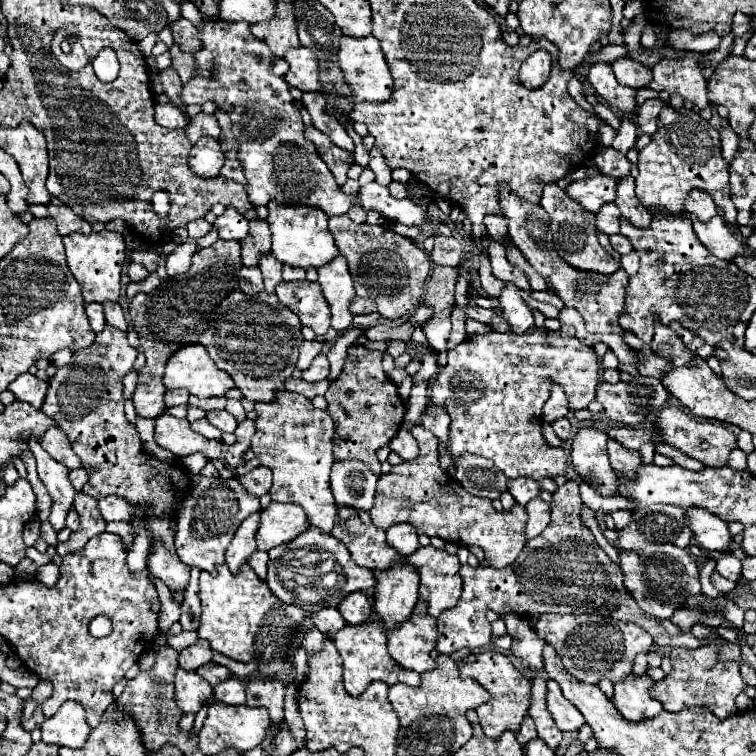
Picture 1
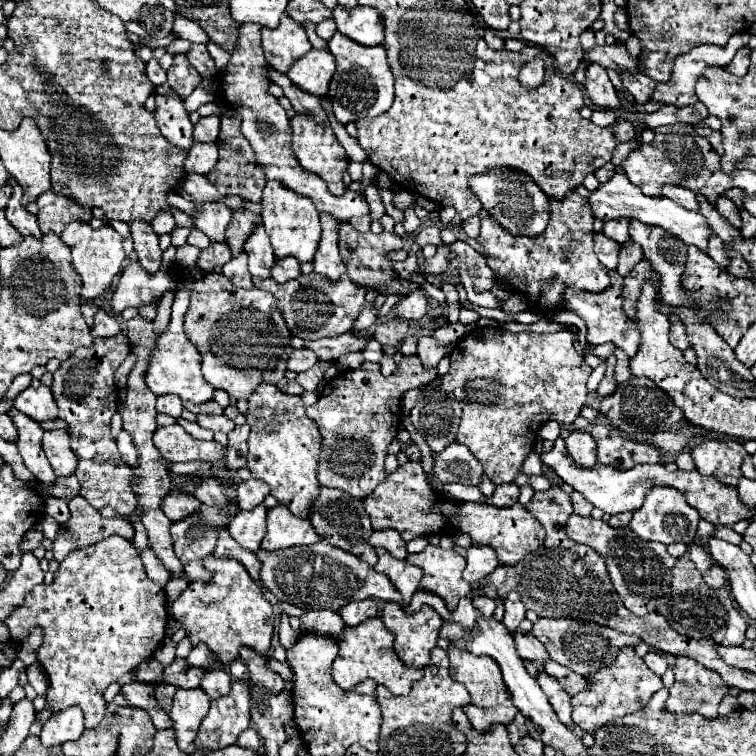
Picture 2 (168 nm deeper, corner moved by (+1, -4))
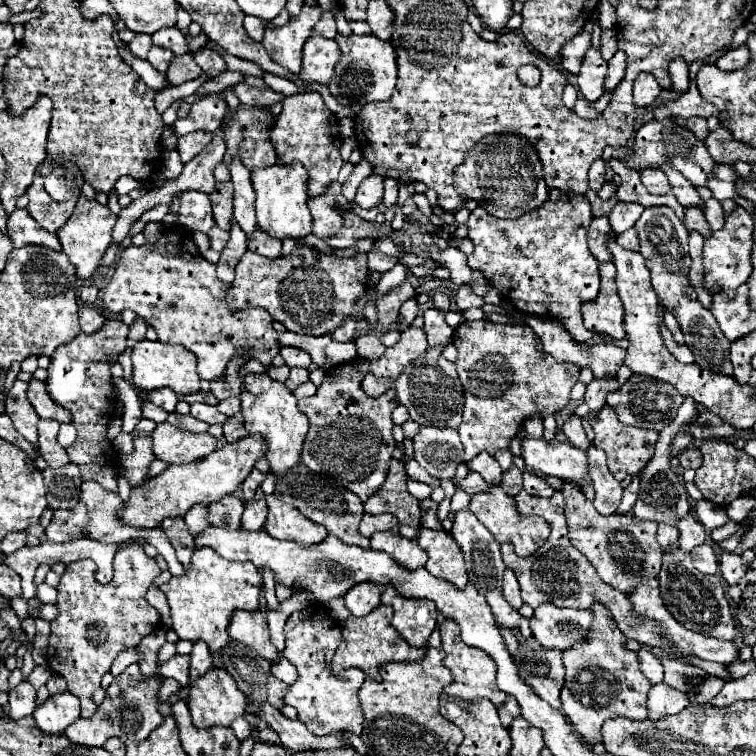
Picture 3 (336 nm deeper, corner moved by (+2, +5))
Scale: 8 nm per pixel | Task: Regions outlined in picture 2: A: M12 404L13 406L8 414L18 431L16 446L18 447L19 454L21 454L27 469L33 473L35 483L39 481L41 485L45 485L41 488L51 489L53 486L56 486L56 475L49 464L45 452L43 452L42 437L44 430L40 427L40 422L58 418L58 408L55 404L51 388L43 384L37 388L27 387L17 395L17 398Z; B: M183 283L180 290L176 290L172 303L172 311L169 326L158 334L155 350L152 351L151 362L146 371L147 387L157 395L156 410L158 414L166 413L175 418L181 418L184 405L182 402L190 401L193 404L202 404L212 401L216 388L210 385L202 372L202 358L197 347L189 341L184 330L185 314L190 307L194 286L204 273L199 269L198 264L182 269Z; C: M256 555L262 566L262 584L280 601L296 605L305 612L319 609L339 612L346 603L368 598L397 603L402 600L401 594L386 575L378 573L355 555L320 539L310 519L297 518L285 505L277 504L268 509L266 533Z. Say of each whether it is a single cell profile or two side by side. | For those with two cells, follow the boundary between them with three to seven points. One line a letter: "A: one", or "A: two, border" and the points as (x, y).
A: two, border (12, 407), (14, 406), (39, 422)
B: two, border (157, 396), (174, 393), (182, 401)
C: two, border (319, 540), (311, 544), (286, 546), (277, 550), (260, 548)

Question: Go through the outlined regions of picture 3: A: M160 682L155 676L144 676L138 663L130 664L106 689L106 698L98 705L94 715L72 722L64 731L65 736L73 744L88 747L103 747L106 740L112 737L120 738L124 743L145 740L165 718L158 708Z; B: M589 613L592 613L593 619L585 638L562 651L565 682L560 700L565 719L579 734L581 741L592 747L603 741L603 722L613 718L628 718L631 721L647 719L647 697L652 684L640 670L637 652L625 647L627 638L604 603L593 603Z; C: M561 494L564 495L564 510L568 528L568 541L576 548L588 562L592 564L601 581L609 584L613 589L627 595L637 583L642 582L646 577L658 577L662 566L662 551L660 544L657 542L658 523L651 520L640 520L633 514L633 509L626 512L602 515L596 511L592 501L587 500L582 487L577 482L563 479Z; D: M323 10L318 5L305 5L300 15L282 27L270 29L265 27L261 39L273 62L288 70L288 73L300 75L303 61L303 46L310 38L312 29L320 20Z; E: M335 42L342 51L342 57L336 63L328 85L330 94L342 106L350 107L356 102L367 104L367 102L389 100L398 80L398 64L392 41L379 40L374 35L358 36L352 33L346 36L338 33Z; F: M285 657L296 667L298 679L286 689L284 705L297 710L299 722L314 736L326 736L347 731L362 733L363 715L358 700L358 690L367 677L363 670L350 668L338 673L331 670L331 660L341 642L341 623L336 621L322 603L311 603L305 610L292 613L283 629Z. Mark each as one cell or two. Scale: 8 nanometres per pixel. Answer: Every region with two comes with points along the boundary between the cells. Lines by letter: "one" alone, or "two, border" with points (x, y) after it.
A: one
B: one
C: one
D: one
E: one
F: one

